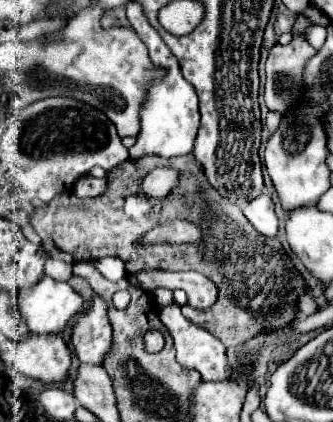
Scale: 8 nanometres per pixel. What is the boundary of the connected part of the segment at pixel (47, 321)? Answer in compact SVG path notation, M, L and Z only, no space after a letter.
M44 275L42 281L34 285L28 293L18 295L18 309L32 333L50 335L50 333L62 333L66 327L72 327L74 319L84 311L84 299L68 283L62 283Z

